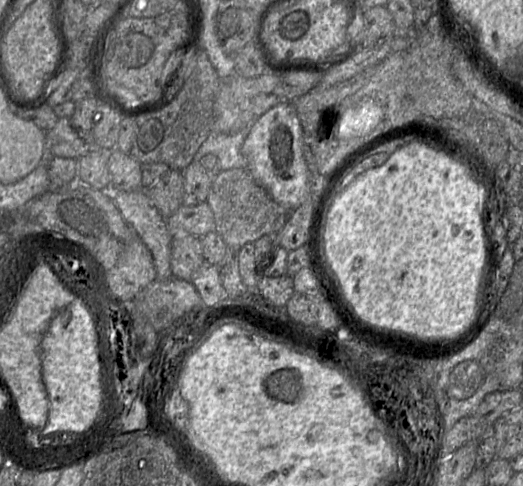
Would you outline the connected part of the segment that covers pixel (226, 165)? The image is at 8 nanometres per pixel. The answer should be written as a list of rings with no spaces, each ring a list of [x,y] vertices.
[[[248,130],[235,134],[210,133],[193,160],[201,160],[203,156],[213,154],[220,161],[220,171],[247,168],[247,161],[242,154],[242,145],[247,135]]]

